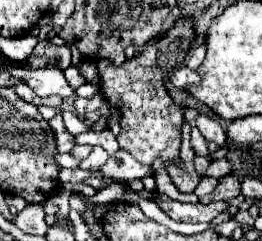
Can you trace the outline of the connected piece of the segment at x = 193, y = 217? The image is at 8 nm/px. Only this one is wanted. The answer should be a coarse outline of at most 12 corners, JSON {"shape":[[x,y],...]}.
{"shape":[[156,197],[168,217],[182,223],[208,223],[226,211],[222,201],[192,205]]}

